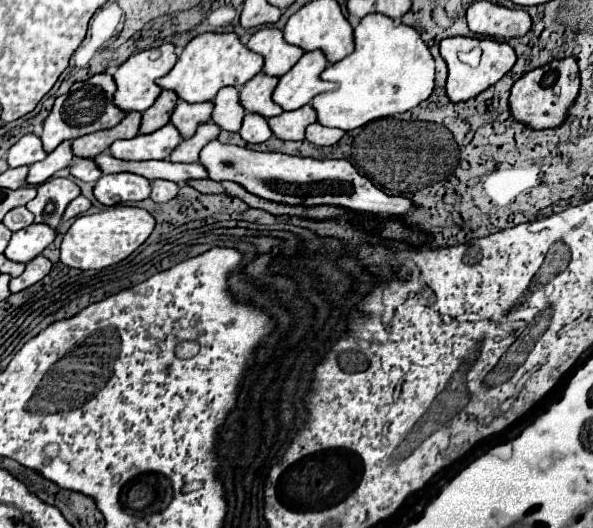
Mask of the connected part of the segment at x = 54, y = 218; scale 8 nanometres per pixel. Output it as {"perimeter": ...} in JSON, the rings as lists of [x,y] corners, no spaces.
{"perimeter":[[[53,177],[37,187],[37,197],[27,203],[27,209],[35,215],[37,223],[47,223],[51,227],[57,227],[65,207],[79,195],[81,189],[71,179]]]}

